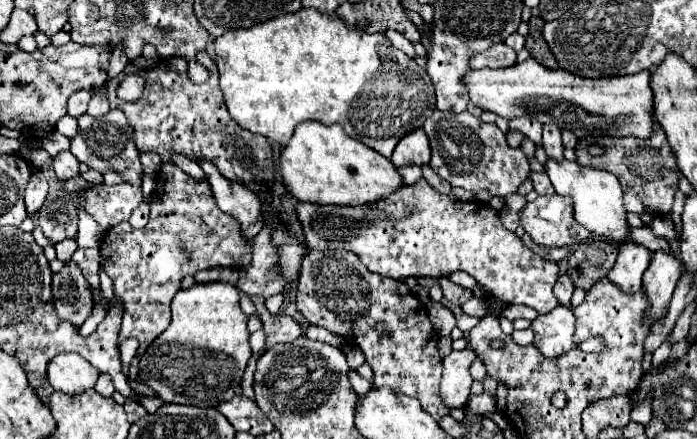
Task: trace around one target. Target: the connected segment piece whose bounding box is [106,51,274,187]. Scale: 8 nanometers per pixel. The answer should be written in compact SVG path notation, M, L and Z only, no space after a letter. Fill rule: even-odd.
M200 51L198 59L210 71L210 79L202 85L194 85L186 77L186 59L182 57L162 59L156 63L154 69L142 69L142 71L140 67L128 63L126 65L128 73L136 73L144 77L146 81L144 95L134 103L120 101L116 97L116 87L120 83L120 77L110 79L106 89L110 107L124 111L128 125L132 125L134 129L136 149L140 153L154 151L160 155L164 163L172 163L172 153L180 153L190 161L200 161L200 157L204 157L212 161L216 169L220 169L220 175L228 177L228 181L236 181L250 187L256 185L256 171L258 171L258 183L266 183L266 187L270 187L274 179L274 157L268 139L242 129L230 117L222 101L222 91L218 87L216 61L206 51Z

